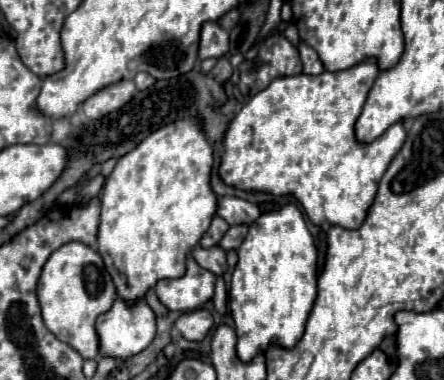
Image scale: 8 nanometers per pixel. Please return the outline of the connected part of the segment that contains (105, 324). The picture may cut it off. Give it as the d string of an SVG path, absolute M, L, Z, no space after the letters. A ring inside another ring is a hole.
M117 298L113 306L97 318L97 334L101 340L101 354L115 358L129 358L145 350L155 338L155 314L147 306L147 302L135 300L135 304L127 304L123 298Z

